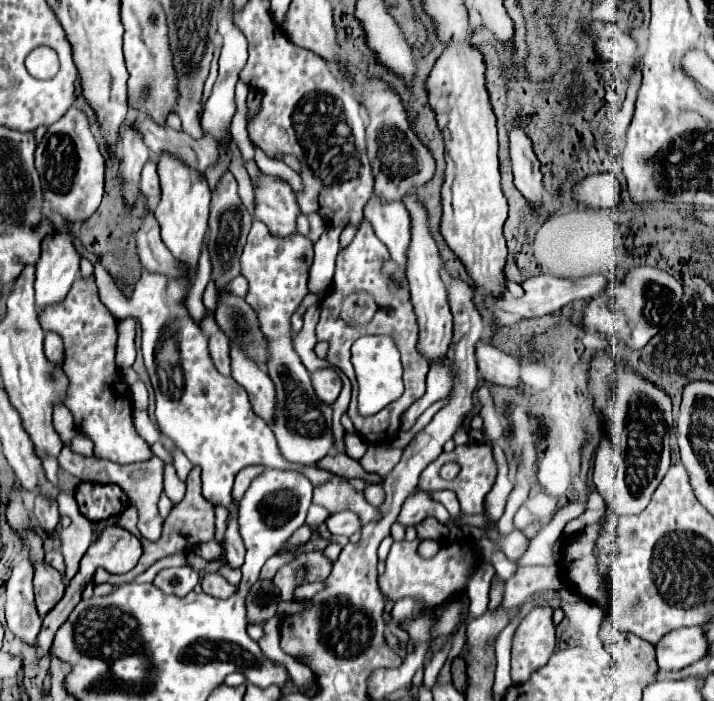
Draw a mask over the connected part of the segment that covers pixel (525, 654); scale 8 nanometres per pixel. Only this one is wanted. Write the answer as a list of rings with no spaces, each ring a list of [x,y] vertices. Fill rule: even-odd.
[[[535,608],[519,624],[511,648],[513,684],[527,682],[533,670],[539,670],[539,666],[549,662],[553,648],[557,646],[551,614],[551,608]]]

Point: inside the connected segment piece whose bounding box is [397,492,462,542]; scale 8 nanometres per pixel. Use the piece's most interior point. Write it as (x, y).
(418, 506)

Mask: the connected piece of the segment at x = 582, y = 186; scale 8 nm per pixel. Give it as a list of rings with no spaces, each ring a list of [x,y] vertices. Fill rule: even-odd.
[[[609,172],[593,174],[575,186],[577,200],[591,208],[617,208],[621,204],[621,186]]]

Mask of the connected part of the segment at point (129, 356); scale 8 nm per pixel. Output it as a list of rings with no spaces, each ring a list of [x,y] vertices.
[[[125,318],[118,320],[118,339],[116,345],[116,365],[120,369],[131,367],[136,359],[136,320]]]

